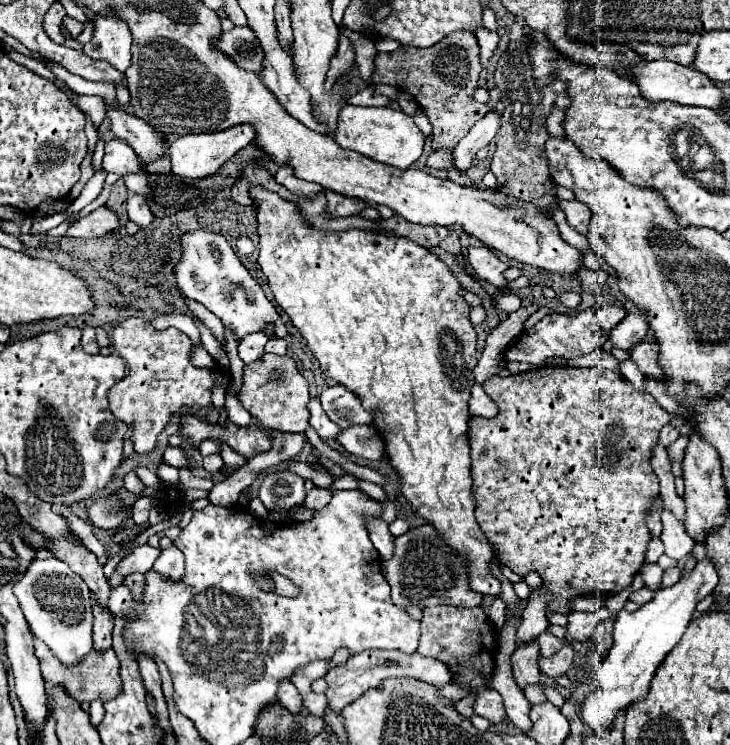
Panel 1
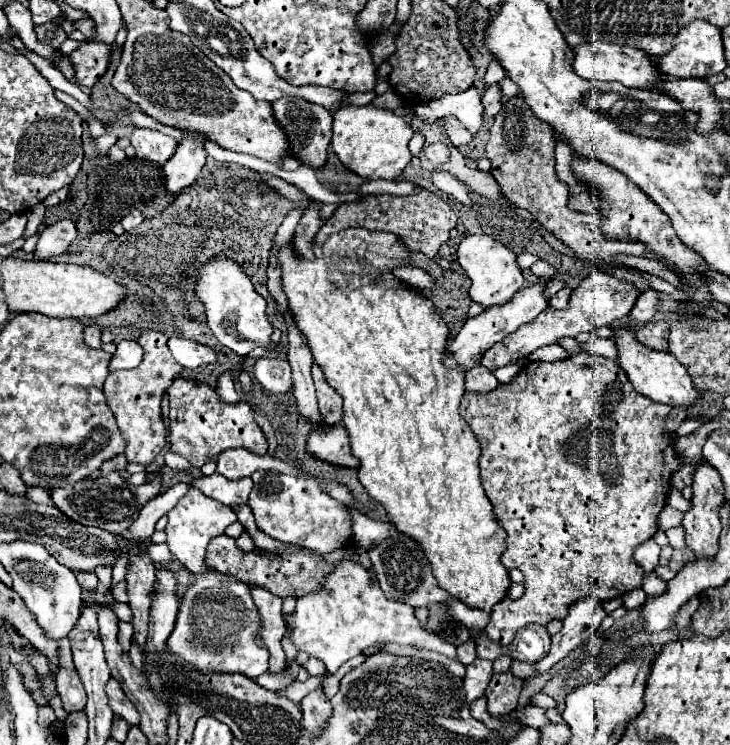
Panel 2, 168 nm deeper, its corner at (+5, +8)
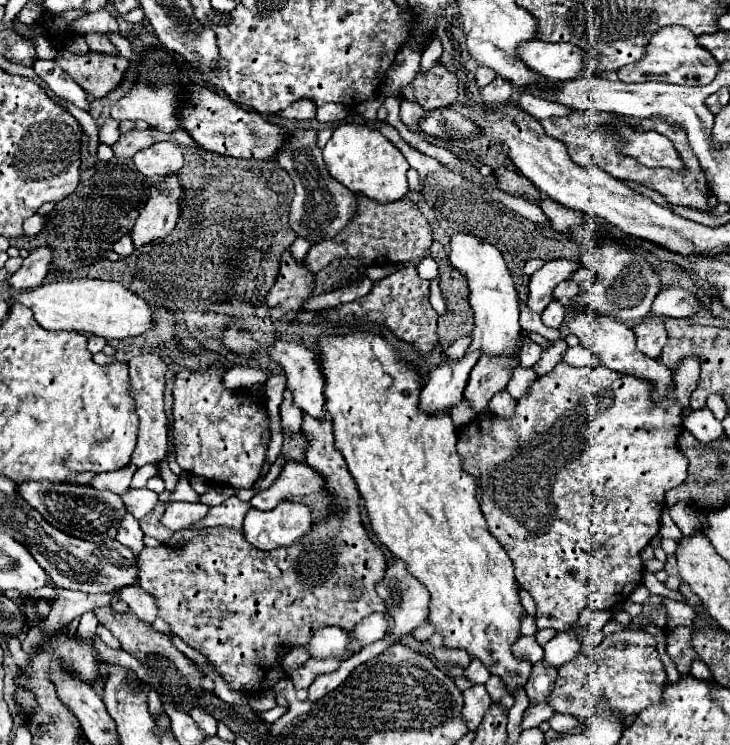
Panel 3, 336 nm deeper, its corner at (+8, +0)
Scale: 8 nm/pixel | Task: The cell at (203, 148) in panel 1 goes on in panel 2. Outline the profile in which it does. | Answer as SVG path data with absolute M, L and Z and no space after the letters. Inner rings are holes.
M194 130L182 132L182 140L178 142L176 152L162 166L166 176L166 188L172 194L178 194L182 188L190 186L200 176L208 158L204 142L208 142L206 134L198 134Z

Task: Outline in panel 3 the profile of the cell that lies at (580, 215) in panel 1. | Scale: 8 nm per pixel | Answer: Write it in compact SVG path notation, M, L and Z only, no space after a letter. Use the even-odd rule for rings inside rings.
M543 198L539 206L545 212L545 216L551 220L551 224L557 232L567 232L571 226L577 226L583 222L583 212L565 208L563 204L559 204L551 198Z

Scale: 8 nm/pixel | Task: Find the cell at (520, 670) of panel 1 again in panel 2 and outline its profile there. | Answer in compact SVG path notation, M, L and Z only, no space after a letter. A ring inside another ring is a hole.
M510 670L502 674L494 674L486 688L488 712L492 716L502 716L502 714L512 712L518 704L518 696L524 682L526 682L524 678L516 678Z

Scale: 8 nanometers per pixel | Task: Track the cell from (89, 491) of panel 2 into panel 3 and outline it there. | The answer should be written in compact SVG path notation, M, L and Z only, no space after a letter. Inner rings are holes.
M47 480L39 482L21 482L17 484L17 494L27 500L29 506L39 510L51 526L71 534L75 538L83 538L89 542L105 542L107 538L117 536L117 528L121 518L127 514L121 498L109 490L95 490L91 486L77 486L77 484L55 484Z

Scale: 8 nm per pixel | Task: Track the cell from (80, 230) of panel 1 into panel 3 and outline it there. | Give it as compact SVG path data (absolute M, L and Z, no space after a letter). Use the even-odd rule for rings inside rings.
M49 248L33 250L23 260L23 266L15 274L9 276L7 284L13 290L29 290L29 288L39 286L43 282L43 278L47 276L47 270L49 270L49 264L51 264L51 256L53 256L53 252Z

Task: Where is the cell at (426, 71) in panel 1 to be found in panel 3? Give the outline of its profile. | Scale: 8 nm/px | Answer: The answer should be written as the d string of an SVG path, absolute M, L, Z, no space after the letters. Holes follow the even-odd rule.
M437 64L429 72L417 74L417 78L403 88L403 96L417 102L423 110L449 106L457 98L457 78Z

